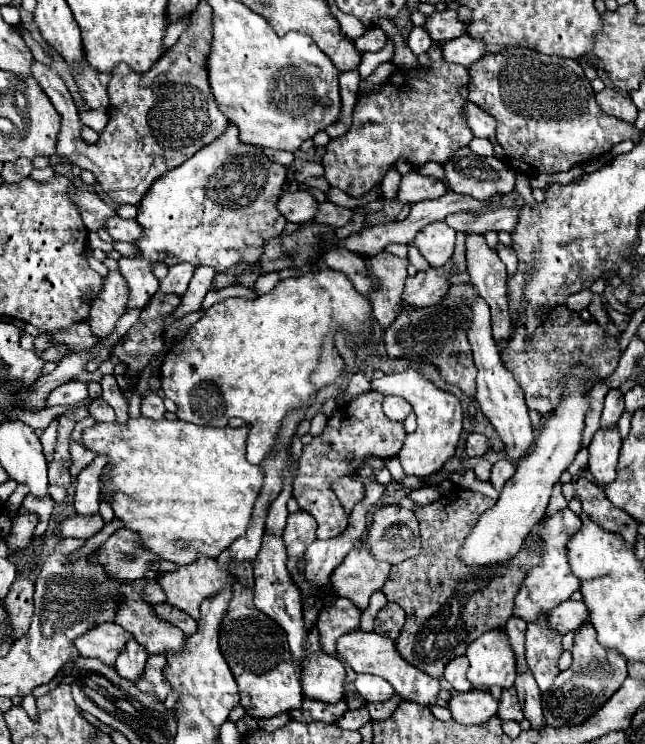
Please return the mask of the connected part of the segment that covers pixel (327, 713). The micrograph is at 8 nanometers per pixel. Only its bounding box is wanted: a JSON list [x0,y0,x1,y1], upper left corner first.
[290,698,338,724]

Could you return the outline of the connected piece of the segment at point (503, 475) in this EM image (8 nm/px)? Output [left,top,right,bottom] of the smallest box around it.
[490,460,516,490]

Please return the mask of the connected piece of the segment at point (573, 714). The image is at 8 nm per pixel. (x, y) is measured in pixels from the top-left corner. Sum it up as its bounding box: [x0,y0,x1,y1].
[542,624,628,728]

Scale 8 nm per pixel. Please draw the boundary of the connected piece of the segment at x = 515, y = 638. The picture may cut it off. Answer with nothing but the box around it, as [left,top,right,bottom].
[506,616,529,672]

